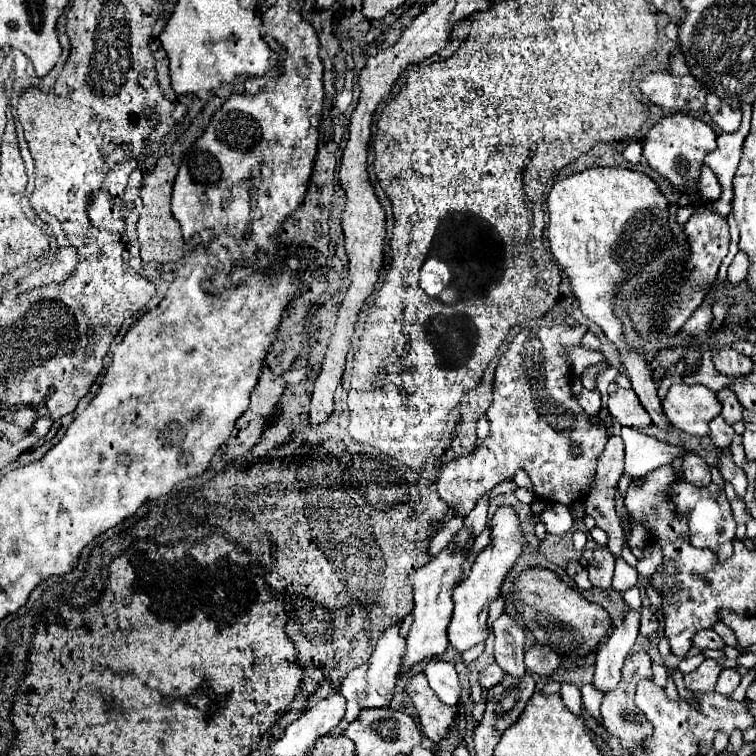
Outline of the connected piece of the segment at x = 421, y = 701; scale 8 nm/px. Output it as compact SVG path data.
M417 673L407 681L405 693L409 695L409 699L413 701L413 705L417 709L421 731L435 743L439 739L443 739L447 735L449 727L455 725L453 723L455 709L439 701L439 697L433 693L433 689L429 687L423 673Z

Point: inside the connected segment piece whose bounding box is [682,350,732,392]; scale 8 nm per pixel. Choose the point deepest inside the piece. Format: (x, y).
(707, 375)

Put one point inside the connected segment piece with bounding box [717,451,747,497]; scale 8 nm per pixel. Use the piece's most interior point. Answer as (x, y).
(730, 471)

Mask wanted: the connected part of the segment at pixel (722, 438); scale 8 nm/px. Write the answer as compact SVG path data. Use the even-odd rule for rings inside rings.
M715 417L715 419L709 423L709 429L711 429L709 437L713 439L713 443L715 443L719 449L727 449L727 447L731 445L731 439L733 439L735 431L733 431L731 425L727 425L727 423L723 421L723 417Z

